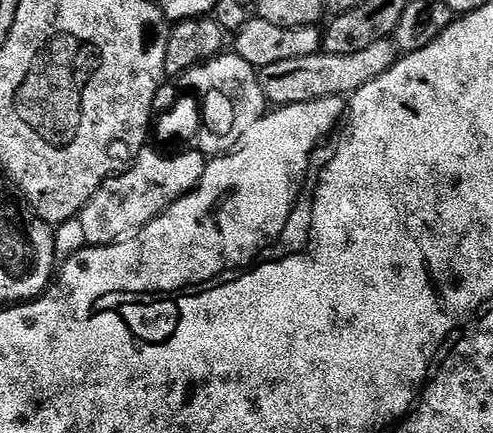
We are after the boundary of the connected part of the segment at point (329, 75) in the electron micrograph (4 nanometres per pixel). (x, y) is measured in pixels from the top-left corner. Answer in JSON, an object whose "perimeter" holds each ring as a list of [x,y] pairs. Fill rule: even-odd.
{"perimeter":[[[391,39],[374,42],[367,50],[358,54],[330,54],[323,50],[306,58],[289,58],[287,62],[273,62],[259,69],[260,85],[265,101],[272,106],[305,104],[315,100],[325,100],[331,96],[352,95],[366,82],[374,82],[386,70],[390,70],[398,59],[398,49]]]}

